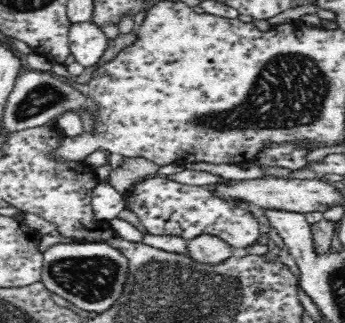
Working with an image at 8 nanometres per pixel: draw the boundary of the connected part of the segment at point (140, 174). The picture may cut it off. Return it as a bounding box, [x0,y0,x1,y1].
[107,157,158,195]

